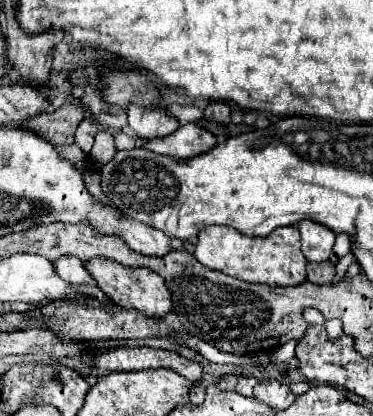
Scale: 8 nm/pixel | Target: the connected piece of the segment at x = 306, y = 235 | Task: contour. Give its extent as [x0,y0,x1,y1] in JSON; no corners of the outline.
[297,220,335,262]

